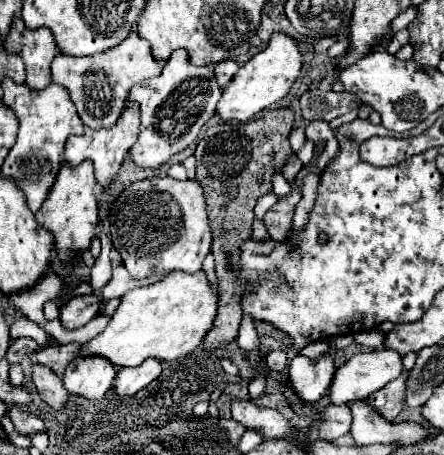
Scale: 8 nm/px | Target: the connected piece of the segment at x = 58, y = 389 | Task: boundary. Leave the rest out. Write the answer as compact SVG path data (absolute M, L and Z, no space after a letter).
M34 363L32 365L32 379L36 385L36 391L40 393L40 397L52 407L52 409L62 409L66 399L68 399L68 391L62 383L62 379L46 365L42 363Z

